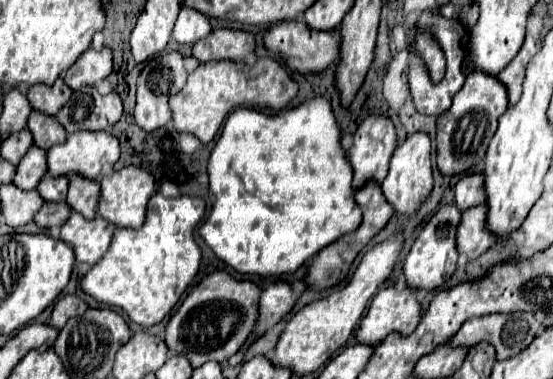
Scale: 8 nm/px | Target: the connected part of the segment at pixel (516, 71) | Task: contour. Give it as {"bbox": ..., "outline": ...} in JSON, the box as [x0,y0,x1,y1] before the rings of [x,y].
{"bbox":[497,35,537,103],"outline":[[[527,35],[521,51],[517,53],[517,57],[497,75],[499,81],[507,87],[509,91],[509,103],[517,103],[519,97],[521,97],[521,83],[525,79],[525,69],[527,69],[527,63],[531,61],[531,57],[535,55],[537,47],[535,47],[535,39],[531,35]]]}

